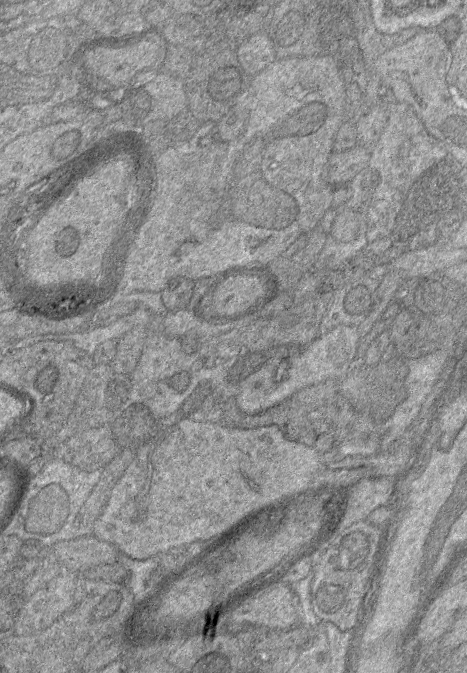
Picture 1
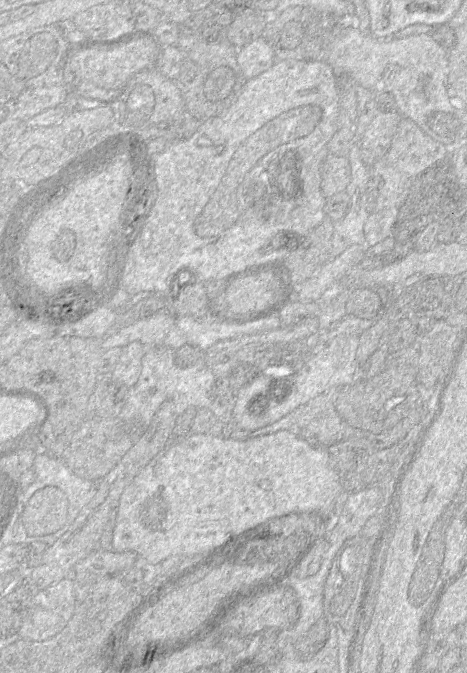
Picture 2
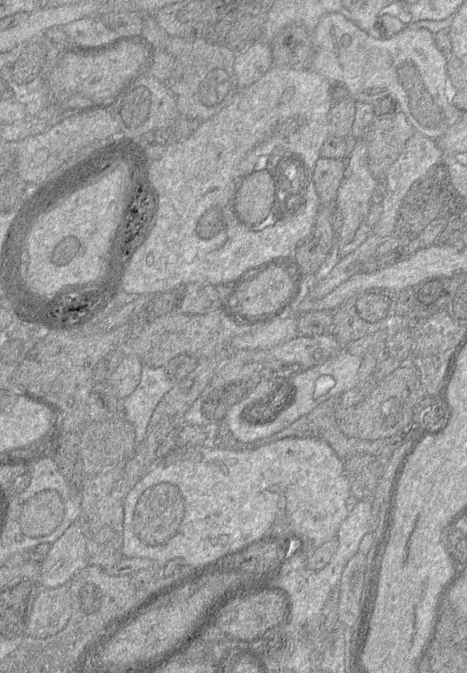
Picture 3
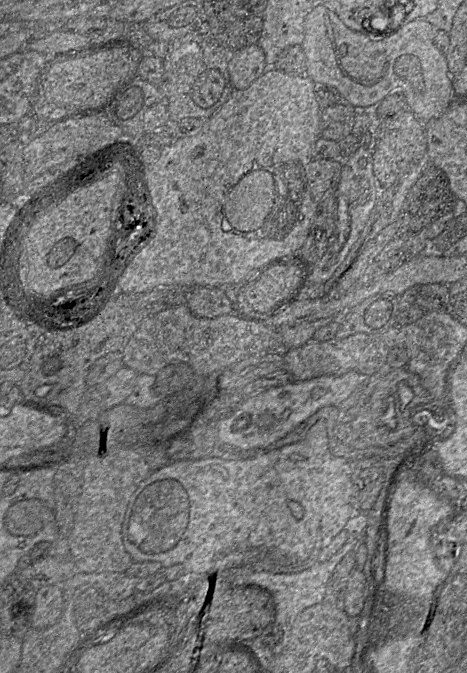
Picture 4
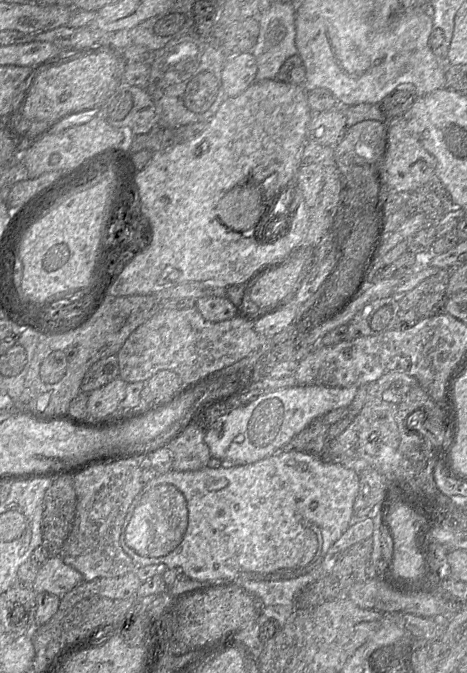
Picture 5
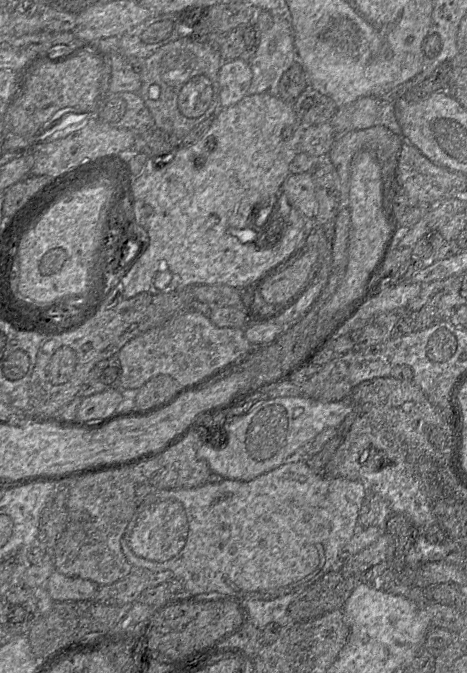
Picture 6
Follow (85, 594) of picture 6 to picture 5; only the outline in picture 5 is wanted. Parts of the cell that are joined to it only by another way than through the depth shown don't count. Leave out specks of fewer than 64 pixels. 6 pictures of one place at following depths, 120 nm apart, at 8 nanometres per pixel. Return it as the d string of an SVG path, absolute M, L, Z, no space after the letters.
M52 555L39 569L32 588L35 593L47 592L61 598L83 581L82 574L65 564L60 555Z

